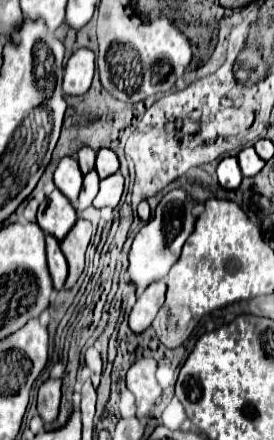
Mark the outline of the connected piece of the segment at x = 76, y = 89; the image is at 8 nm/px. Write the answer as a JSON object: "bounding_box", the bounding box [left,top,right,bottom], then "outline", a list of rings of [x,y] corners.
{"bounding_box":[63,48,95,96],"outline":[[[79,48],[65,66],[63,90],[71,96],[81,96],[89,90],[93,74],[95,74],[95,56],[89,48]]]}

